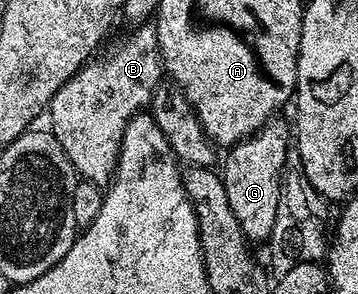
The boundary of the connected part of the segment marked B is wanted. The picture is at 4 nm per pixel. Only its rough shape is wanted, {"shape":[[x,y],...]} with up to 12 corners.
{"shape":[[146,22],[53,95],[81,180],[112,181],[126,126],[163,84]]}

